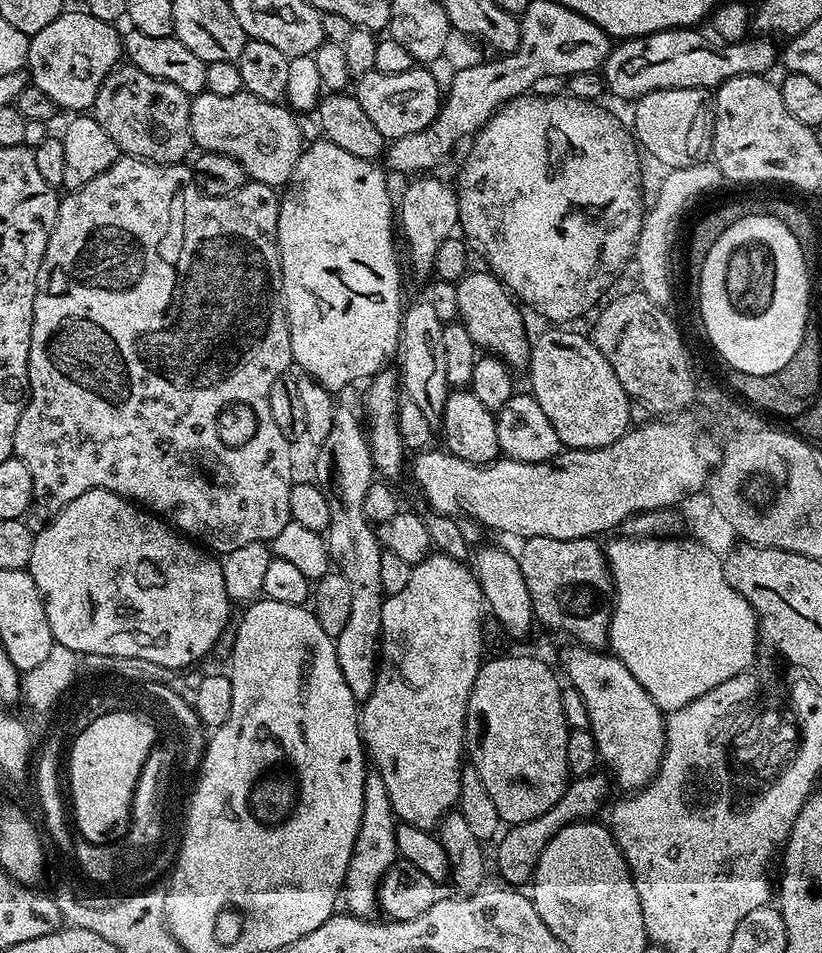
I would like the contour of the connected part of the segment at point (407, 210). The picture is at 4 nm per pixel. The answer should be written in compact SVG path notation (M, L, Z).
M420 174L409 179L412 181L400 196L400 206L398 202L398 228L404 231L404 240L408 243L408 264L416 276L433 275L434 254L438 254L438 246L450 239L460 222L455 187L449 181L447 184L432 175L436 174Z

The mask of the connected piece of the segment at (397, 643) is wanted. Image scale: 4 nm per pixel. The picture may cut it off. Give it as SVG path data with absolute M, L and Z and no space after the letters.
M430 554L422 562L412 565L410 582L398 594L387 597L382 606L382 620L378 643L378 663L371 696L362 702L360 713L360 739L364 741L367 755L374 770L382 778L386 786L386 794L392 803L392 811L405 824L413 824L419 828L435 829L440 821L457 807L460 799L460 774L466 764L466 741L464 738L464 715L468 709L470 690L474 686L474 678L478 674L485 655L484 639L480 631L486 615L484 595L480 584L476 581L475 571L468 564L458 562L443 554Z

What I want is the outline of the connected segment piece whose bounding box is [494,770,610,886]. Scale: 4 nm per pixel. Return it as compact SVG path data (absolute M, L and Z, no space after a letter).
M597 770L588 776L575 777L564 789L562 798L558 798L558 802L554 802L554 806L550 806L550 810L546 810L546 814L503 829L502 835L495 841L494 847L496 847L496 868L500 871L500 876L504 879L501 881L505 885L527 885L536 872L538 858L542 854L542 850L546 850L550 838L554 838L554 834L558 834L558 830L562 830L566 826L579 824L582 820L592 820L595 817L595 812L603 806L604 799L608 796L608 784L610 788L609 777L605 773L604 777L602 772Z

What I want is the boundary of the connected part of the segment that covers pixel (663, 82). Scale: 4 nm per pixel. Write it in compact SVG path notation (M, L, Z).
M695 27L667 28L661 32L651 32L645 36L624 38L611 49L602 67L602 79L605 89L613 92L620 100L635 102L654 90L670 90L671 88L707 88L715 90L730 78L739 76L764 76L775 64L778 64L778 48L768 38L745 38L739 43L721 43L721 48L712 44L704 44L704 36Z

